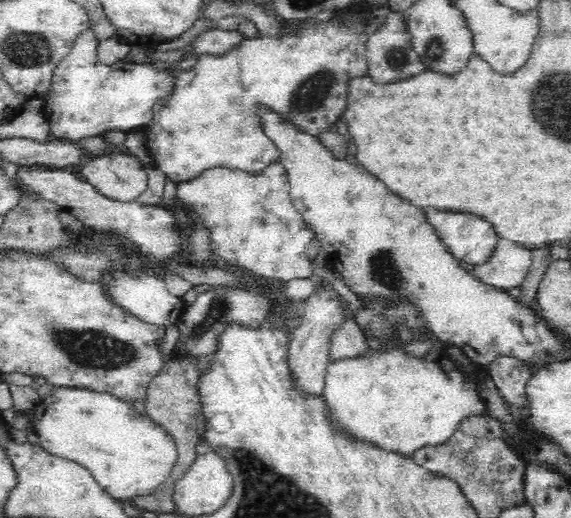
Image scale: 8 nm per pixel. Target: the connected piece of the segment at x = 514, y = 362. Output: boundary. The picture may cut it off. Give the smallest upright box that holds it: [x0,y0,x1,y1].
[488,356,539,409]

